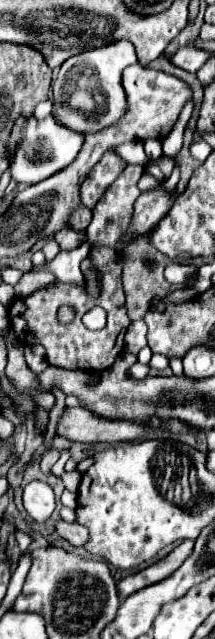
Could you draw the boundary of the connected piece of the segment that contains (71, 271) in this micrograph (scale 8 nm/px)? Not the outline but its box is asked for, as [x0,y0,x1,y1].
[31,241,89,283]

